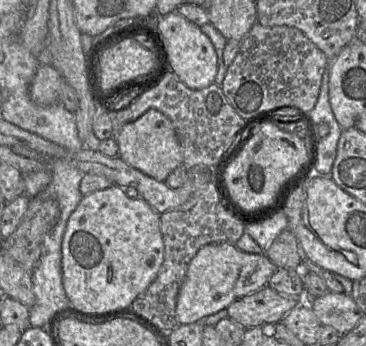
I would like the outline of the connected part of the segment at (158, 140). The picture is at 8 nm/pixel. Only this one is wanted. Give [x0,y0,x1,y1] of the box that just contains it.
[116,109,183,182]

